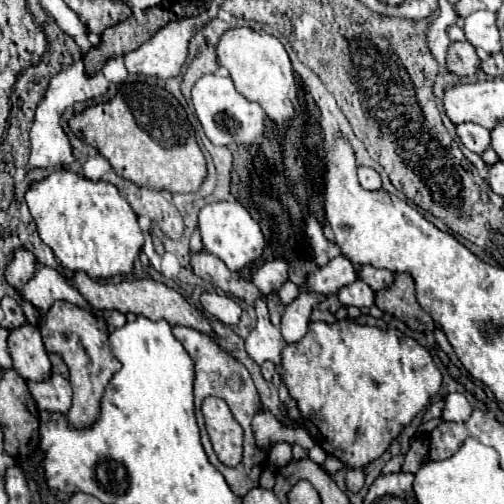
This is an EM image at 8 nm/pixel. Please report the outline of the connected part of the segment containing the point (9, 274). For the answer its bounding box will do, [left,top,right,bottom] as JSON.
[6,248,40,292]

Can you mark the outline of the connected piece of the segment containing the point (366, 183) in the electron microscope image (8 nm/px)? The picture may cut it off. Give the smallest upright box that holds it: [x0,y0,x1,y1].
[362,166,382,190]

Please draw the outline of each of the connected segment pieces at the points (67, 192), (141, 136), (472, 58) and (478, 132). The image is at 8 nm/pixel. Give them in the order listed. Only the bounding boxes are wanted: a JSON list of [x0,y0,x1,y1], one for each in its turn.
[[24,170,144,278],[68,82,206,192],[446,42,480,76],[456,122,490,154]]

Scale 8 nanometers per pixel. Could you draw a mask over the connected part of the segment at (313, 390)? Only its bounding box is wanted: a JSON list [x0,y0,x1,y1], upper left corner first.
[280,320,442,468]

